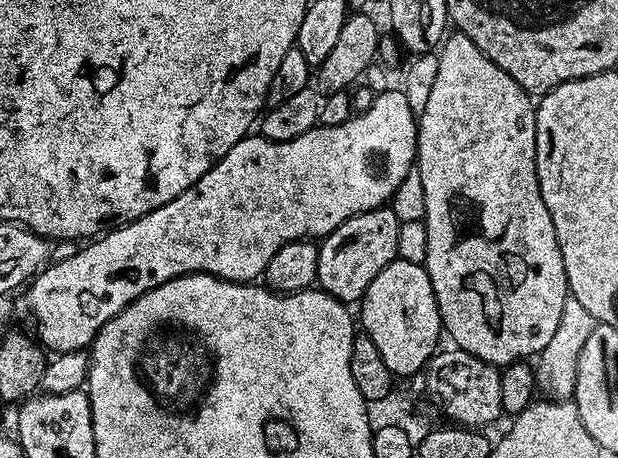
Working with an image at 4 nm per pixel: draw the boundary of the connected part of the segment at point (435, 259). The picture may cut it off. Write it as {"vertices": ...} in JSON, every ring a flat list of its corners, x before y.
{"vertices":[[452,31,443,38,438,49,438,73,434,78,430,99,426,109,418,116,416,131,416,165,422,179,422,190,425,191,424,225,428,231,428,246,423,266,428,270,430,283,434,287,436,302,440,308,440,320,445,334,452,336,451,344,464,349,470,355,482,359,488,365,503,367,535,358,557,330,561,318,562,307,570,296,568,280,562,263,562,251,558,247,558,239,554,235,554,219,550,219,550,211,546,211,546,203,542,203,542,191,538,187,538,171,536,170,536,105,533,98,489,59,468,36,459,31]]}

